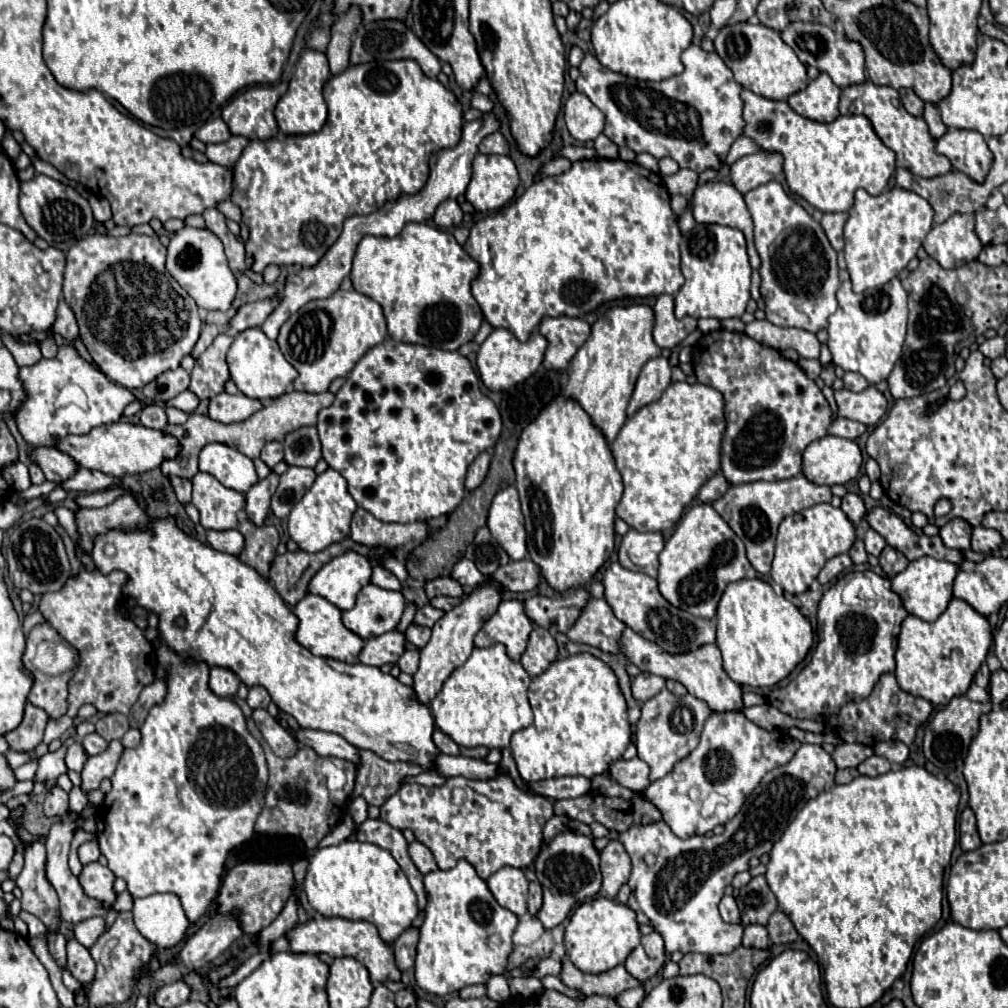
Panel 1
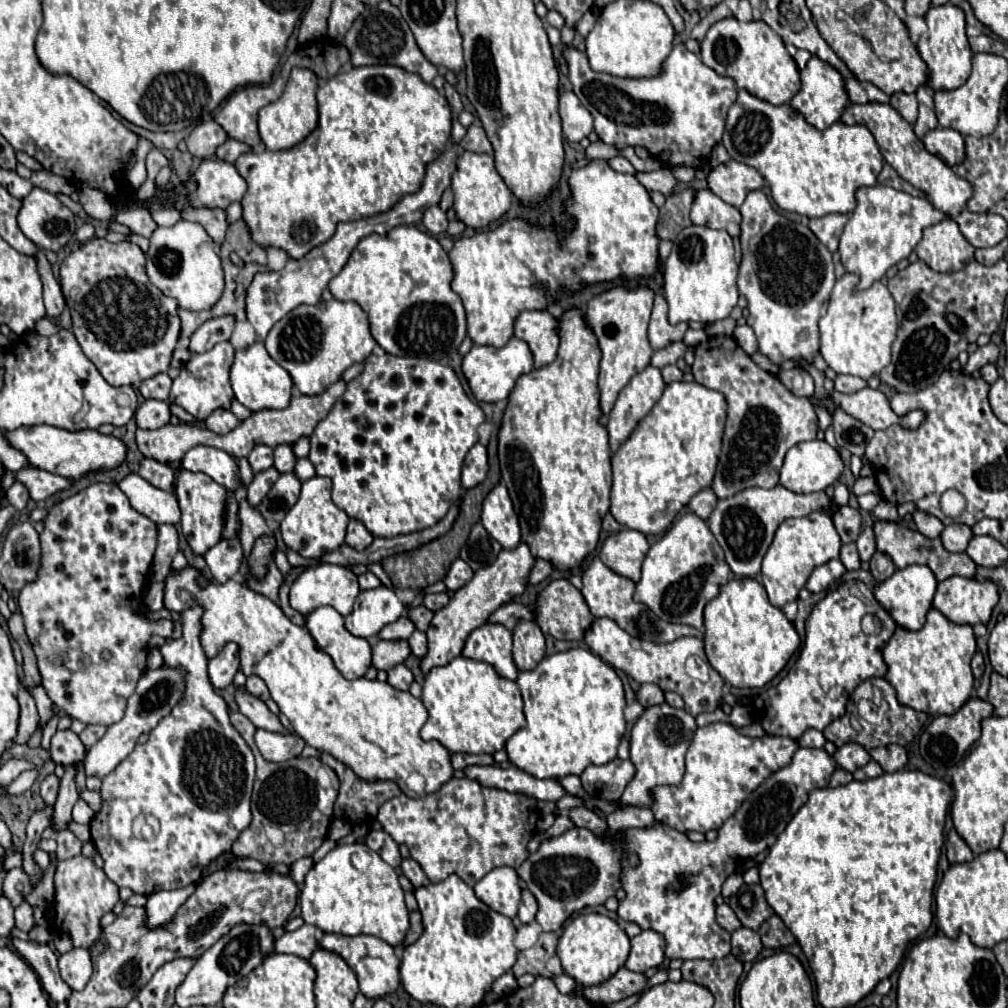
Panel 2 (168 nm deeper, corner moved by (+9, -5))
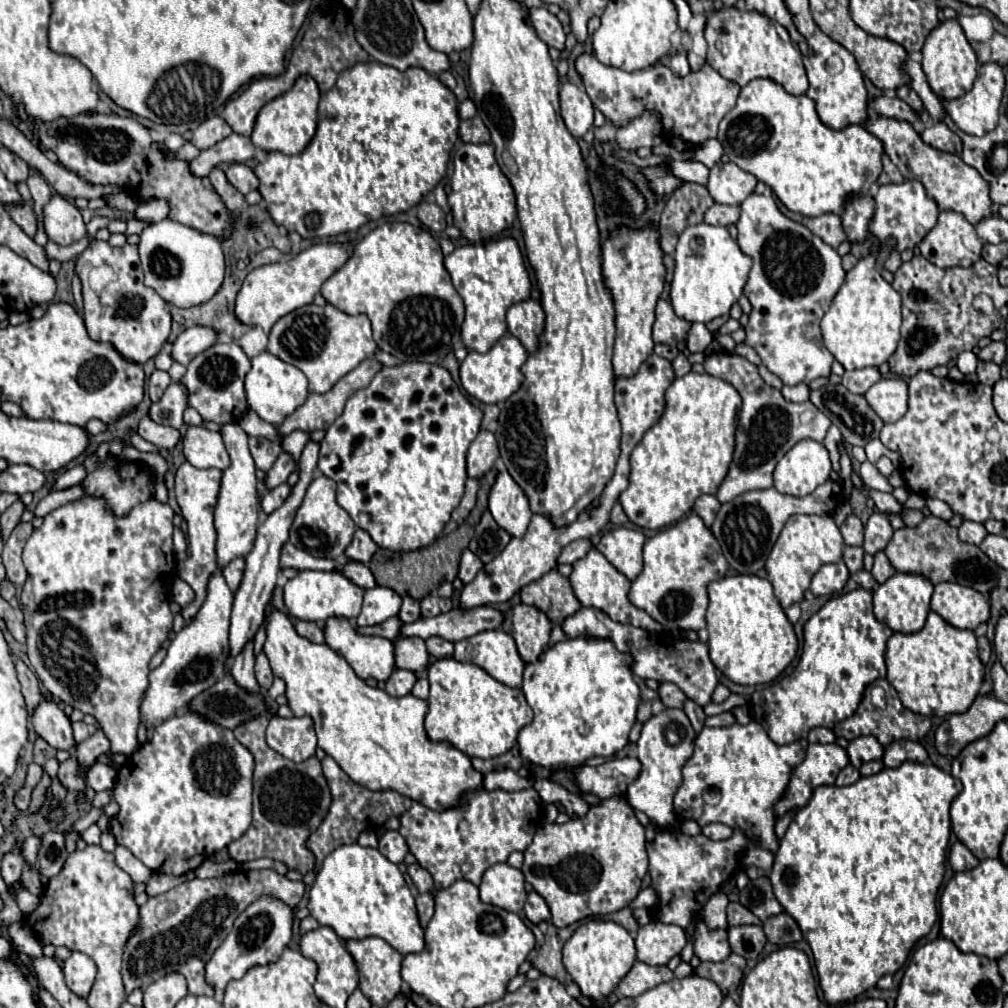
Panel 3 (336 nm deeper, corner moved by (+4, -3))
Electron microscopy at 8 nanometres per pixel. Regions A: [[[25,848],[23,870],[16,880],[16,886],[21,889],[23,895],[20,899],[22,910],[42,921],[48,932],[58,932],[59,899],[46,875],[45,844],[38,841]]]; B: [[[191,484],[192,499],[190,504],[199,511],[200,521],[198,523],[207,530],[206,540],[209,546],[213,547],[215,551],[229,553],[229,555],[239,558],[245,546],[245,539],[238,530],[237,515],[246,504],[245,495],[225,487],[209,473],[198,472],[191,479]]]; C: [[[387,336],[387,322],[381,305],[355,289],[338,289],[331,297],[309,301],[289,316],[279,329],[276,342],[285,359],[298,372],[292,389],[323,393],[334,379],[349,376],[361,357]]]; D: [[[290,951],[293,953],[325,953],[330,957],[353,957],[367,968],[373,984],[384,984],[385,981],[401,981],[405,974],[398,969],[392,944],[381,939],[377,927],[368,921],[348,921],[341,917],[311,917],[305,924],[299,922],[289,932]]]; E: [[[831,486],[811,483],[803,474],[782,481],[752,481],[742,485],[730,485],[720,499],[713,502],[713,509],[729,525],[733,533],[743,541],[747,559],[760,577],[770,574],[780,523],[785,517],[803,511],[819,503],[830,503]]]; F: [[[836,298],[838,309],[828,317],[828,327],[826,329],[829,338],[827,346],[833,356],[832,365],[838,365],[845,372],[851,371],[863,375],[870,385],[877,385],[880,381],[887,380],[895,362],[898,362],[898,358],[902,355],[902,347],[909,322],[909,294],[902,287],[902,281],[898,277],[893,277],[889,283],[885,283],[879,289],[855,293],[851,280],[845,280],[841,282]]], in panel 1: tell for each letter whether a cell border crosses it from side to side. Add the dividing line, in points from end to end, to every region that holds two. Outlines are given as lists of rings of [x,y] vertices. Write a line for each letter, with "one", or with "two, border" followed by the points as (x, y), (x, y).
A: one
B: two, border (237, 529), (230, 528), (219, 531), (209, 529), (207, 531)
C: one
D: one
E: one
F: one

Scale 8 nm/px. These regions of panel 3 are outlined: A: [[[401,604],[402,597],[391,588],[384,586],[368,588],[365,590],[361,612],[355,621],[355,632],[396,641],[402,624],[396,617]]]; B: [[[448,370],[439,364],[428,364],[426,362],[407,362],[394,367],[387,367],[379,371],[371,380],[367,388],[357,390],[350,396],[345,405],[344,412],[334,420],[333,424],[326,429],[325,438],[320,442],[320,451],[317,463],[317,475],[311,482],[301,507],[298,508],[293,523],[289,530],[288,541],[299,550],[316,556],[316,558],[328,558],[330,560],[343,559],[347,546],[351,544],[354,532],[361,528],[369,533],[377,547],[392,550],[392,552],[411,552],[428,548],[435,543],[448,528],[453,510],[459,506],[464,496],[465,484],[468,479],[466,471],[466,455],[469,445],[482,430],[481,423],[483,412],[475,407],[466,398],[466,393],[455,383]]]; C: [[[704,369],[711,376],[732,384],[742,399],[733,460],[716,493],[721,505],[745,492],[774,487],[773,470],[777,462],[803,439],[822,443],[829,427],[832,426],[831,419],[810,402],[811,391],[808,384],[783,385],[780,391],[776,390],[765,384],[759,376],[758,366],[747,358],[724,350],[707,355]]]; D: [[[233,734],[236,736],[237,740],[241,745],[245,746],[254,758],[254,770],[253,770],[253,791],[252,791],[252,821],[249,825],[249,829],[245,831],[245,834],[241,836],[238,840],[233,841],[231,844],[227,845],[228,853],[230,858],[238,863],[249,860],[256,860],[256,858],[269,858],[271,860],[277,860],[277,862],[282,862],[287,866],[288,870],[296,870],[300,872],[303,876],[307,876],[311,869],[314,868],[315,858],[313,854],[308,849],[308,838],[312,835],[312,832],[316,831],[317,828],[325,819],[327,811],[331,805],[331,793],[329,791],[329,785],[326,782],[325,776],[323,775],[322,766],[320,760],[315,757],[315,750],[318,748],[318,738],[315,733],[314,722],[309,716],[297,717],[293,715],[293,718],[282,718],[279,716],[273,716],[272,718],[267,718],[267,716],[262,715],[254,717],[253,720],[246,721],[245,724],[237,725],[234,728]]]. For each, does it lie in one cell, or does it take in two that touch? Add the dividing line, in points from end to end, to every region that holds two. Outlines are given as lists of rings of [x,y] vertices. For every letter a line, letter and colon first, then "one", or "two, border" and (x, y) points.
A: two, border (395, 617), (389, 617), (374, 625), (355, 625)
B: two, border (318, 472), (323, 473), (334, 482), (336, 501), (358, 527)
C: two, border (780, 390), (780, 393), (788, 401), (809, 401)
D: two, border (269, 719), (265, 729), (265, 741), (270, 747), (295, 762), (314, 757)

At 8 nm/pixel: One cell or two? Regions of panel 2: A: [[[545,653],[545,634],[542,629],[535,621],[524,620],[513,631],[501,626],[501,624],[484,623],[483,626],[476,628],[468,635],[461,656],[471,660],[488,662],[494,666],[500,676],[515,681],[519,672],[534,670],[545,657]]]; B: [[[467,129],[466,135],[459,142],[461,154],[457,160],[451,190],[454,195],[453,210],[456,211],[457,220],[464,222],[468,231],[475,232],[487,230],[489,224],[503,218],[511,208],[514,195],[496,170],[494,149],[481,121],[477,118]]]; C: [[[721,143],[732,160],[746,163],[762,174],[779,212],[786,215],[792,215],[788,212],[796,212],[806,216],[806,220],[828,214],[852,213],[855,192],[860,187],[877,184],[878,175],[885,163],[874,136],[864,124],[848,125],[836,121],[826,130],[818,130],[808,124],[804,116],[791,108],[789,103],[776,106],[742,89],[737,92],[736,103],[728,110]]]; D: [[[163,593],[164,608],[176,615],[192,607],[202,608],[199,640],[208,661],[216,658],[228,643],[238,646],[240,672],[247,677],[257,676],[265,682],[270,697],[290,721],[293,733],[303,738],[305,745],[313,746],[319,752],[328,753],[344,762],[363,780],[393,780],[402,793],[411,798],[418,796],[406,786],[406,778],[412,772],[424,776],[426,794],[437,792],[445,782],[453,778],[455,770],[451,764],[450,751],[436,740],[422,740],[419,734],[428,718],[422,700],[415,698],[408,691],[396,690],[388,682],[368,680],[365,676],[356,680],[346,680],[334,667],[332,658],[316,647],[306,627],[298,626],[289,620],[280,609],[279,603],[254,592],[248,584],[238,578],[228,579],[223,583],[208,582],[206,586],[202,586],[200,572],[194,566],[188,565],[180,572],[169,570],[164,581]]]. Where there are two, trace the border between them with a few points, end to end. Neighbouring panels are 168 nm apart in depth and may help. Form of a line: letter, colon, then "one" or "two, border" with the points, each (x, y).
A: two, border (512, 631), (511, 654), (515, 667), (519, 671)
B: two, border (461, 151), (476, 151), (492, 156)
C: one
D: one

